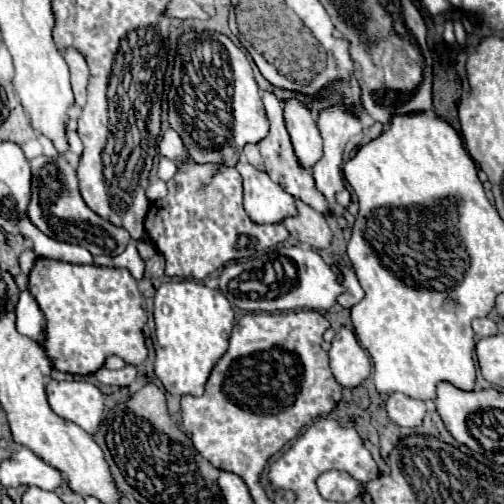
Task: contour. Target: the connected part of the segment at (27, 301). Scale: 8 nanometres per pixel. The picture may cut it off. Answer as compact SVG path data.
M28 290L20 294L16 304L16 330L38 344L44 338L44 314L36 306L36 300L32 298L32 294L28 294Z

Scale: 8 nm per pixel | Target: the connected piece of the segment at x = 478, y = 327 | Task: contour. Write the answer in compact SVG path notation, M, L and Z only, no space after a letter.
M478 318L478 320L474 320L474 322L472 322L472 330L474 330L474 334L476 334L478 338L492 336L492 334L498 332L496 322L490 320L490 318Z

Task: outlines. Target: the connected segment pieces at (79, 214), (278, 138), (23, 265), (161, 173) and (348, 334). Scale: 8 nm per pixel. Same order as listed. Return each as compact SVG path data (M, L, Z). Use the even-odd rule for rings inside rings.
M38 156L30 160L32 166L32 198L28 204L28 218L30 222L40 228L46 236L56 238L60 242L84 246L92 256L118 256L130 242L130 234L124 228L118 228L98 214L94 214L82 200L78 190L76 168L68 164L62 156L48 158ZM110 244L110 246L108 246Z
M264 92L262 96L264 100L264 108L266 108L266 114L268 114L268 122L270 122L270 134L258 142L258 148L260 148L260 154L262 154L262 160L266 164L266 172L268 176L280 184L288 194L292 194L294 198L300 198L304 204L312 206L314 210L318 212L324 212L328 216L328 202L324 200L324 196L316 190L314 186L314 178L312 178L312 172L302 168L294 156L294 150L292 150L292 142L290 142L290 136L286 132L286 126L284 126L284 118L282 118L282 110L284 110L284 104L270 92Z
M24 250L24 252L20 254L18 262L20 262L20 270L22 270L22 274L28 274L28 272L32 270L32 266L34 266L34 260L36 260L36 254L34 254L34 250Z
M160 158L160 162L158 162L158 178L160 180L164 180L164 182L168 182L174 174L176 174L176 164L172 162L172 160L168 160L168 158Z
M340 328L336 338L332 340L332 348L328 350L330 368L338 384L342 388L360 386L370 374L370 356L358 344L356 336L348 328Z

